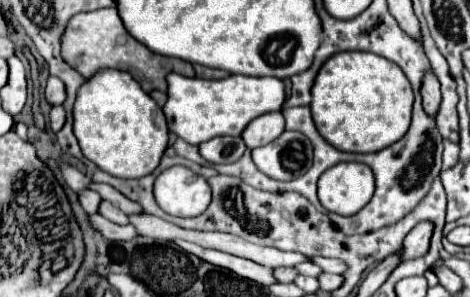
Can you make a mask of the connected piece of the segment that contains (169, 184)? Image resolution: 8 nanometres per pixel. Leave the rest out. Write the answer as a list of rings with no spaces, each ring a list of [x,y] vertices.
[[[173,166],[157,176],[153,196],[163,212],[191,218],[205,212],[211,202],[211,188],[205,178],[189,168]]]

